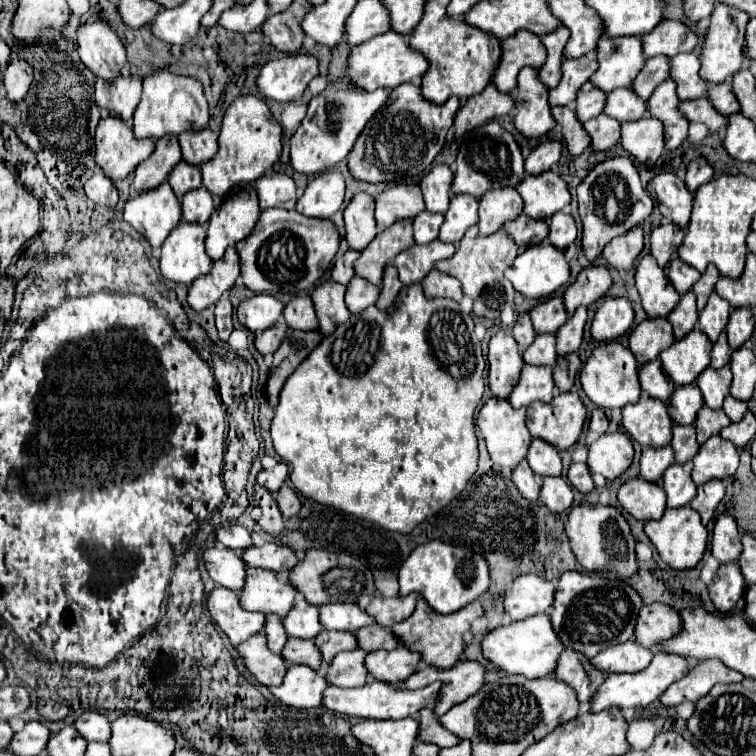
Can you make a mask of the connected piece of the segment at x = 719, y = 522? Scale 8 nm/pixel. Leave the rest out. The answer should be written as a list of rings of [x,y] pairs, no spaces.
[[[720,512],[712,530],[712,554],[718,562],[730,562],[730,560],[738,560],[742,552],[742,544],[740,544],[740,532],[736,526],[736,520],[726,514]]]

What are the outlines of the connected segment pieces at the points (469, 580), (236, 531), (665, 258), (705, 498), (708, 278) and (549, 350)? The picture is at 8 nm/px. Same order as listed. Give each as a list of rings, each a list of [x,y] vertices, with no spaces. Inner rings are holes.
[[[430,540],[426,544],[416,546],[398,572],[400,580],[400,596],[410,592],[420,592],[426,602],[440,614],[450,614],[466,604],[480,598],[484,590],[490,586],[490,566],[482,554],[476,554],[468,548],[454,546],[440,540]]]
[[[236,524],[218,528],[216,540],[226,548],[232,548],[234,552],[244,552],[246,548],[252,546],[252,534],[244,526],[236,526]]]
[[[664,222],[652,230],[652,236],[650,236],[652,256],[662,268],[668,266],[672,254],[680,248],[682,238],[684,238],[684,230],[674,222]]]
[[[708,480],[708,482],[704,482],[704,484],[698,486],[698,494],[690,502],[690,506],[700,512],[704,526],[712,520],[712,516],[716,512],[716,506],[724,498],[724,490],[726,488],[724,488],[722,480]]]
[[[710,264],[710,266],[706,268],[706,272],[700,276],[700,280],[692,286],[692,290],[694,290],[694,294],[696,294],[698,310],[702,310],[702,308],[706,306],[706,300],[708,300],[710,292],[714,290],[714,284],[716,284],[718,276],[720,276],[720,272],[716,270],[716,266],[712,266],[712,264]]]
[[[536,334],[534,342],[522,352],[524,362],[534,366],[554,366],[558,358],[554,344],[556,344],[554,334]]]

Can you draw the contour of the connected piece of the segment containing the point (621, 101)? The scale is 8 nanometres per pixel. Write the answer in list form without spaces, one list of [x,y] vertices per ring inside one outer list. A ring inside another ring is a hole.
[[[620,88],[612,90],[606,98],[606,108],[604,112],[620,122],[630,122],[630,120],[640,120],[648,112],[648,104],[636,96],[634,90],[630,88]]]

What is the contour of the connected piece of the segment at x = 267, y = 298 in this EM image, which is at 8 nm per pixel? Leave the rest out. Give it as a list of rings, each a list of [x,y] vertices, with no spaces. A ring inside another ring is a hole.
[[[254,294],[238,306],[238,320],[252,332],[262,332],[274,326],[282,316],[284,306],[270,294]]]

